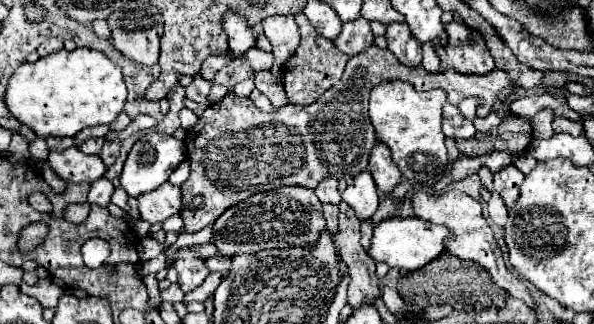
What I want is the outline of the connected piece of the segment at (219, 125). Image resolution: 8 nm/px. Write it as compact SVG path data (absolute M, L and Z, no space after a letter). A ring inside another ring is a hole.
M370 46L364 54L352 56L344 68L340 82L328 88L314 104L296 106L286 104L274 112L260 112L250 98L238 98L228 92L220 102L210 104L192 130L186 134L188 162L192 164L190 178L182 188L182 210L186 232L198 232L214 222L230 206L242 202L256 192L268 192L282 186L306 186L316 188L324 178L354 178L368 168L370 150L376 136L370 124L368 108L356 108L368 102L372 86L386 80L408 80L416 90L442 88L452 106L458 106L464 98L476 98L476 114L488 116L496 102L506 102L518 88L512 84L506 72L494 70L484 76L456 74L454 70L428 74L422 66L408 70L392 58L390 50ZM222 172L232 172L222 180Z

